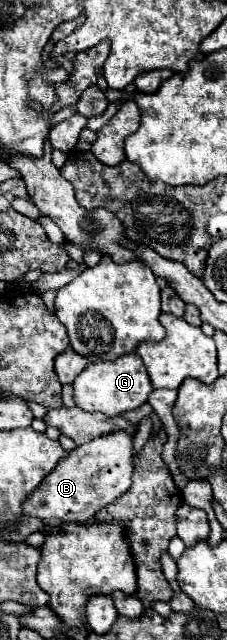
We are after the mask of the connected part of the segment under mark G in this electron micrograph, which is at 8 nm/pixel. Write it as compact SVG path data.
M137 353L123 355L117 361L101 361L101 363L87 365L73 383L73 399L79 409L89 413L99 411L109 417L117 417L125 411L137 409L139 405L147 403L151 391L153 387L151 387L147 369Z

